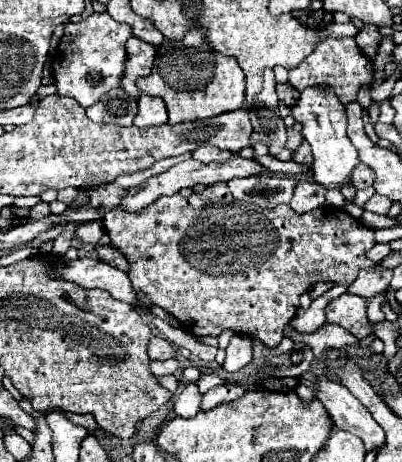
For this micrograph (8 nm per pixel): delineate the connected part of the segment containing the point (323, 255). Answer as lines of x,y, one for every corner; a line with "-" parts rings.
217,182
213,186
207,186
205,192
191,194
189,198
183,198
181,194
161,196
161,200
155,200
155,204
149,204
147,208
143,208
139,212
127,212
121,206
115,206
111,212
107,212
103,216
103,226
105,226
105,232
111,236
111,244
129,262
129,280
131,280
131,284
135,288
135,294
137,294
137,300
139,300
139,304
135,308
139,312
151,312
151,306
159,306
159,308
167,310
171,316
175,316
181,322
183,330
187,330
189,334
195,334
195,336
219,336
223,330
229,328
235,334
255,336
267,346
277,346
283,338
283,328
293,320
293,316
299,308
301,294
309,292
309,288
313,288
319,280
327,280
327,284
335,284
335,286
351,286
355,282
355,276
363,268
375,268
375,262
365,256
365,252
369,252
375,246
373,230
359,224
345,210
333,208
333,206
323,206
323,208
317,208
317,210
311,210
311,212
305,212
305,214
297,214
287,204
281,204
273,210
245,208
243,202
233,198
233,194
229,192
225,182

